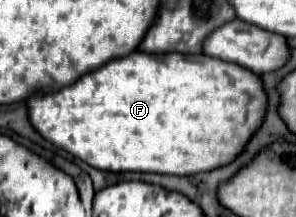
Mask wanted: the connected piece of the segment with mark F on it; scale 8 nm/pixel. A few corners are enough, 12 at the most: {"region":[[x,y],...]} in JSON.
{"region":[[133,51],[31,127],[101,171],[195,175],[261,125],[261,79]]}

